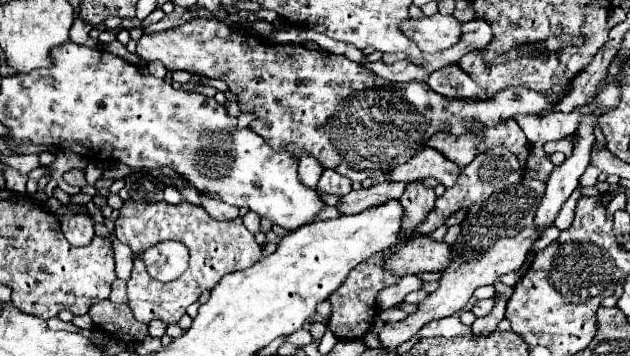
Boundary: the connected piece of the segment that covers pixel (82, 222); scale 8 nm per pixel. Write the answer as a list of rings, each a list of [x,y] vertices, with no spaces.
[[[67,210],[61,216],[61,228],[67,242],[73,246],[85,246],[95,236],[95,222],[89,214],[83,214],[83,212]]]

